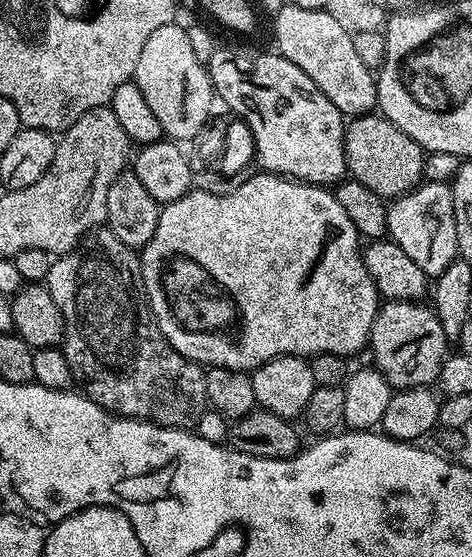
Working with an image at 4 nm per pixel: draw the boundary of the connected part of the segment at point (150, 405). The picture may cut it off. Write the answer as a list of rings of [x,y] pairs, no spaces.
[[[100,226],[70,252],[52,259],[45,287],[49,294],[53,294],[53,302],[57,302],[61,310],[61,347],[69,362],[72,381],[89,399],[116,416],[142,418],[165,428],[190,429],[197,424],[203,412],[209,408],[205,386],[207,373],[189,358],[177,354],[177,350],[173,350],[173,346],[169,346],[161,334],[151,306],[147,303],[141,256],[136,249],[125,246],[117,234]]]

